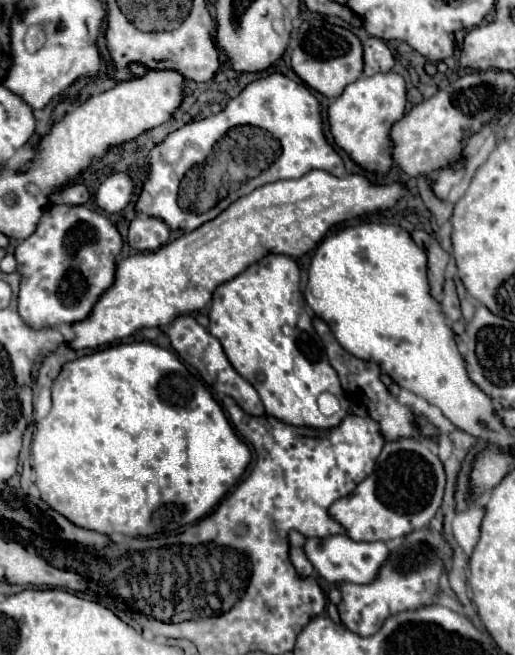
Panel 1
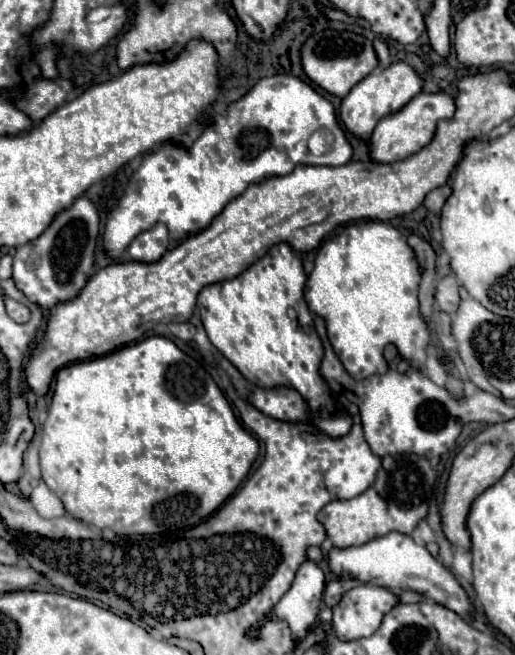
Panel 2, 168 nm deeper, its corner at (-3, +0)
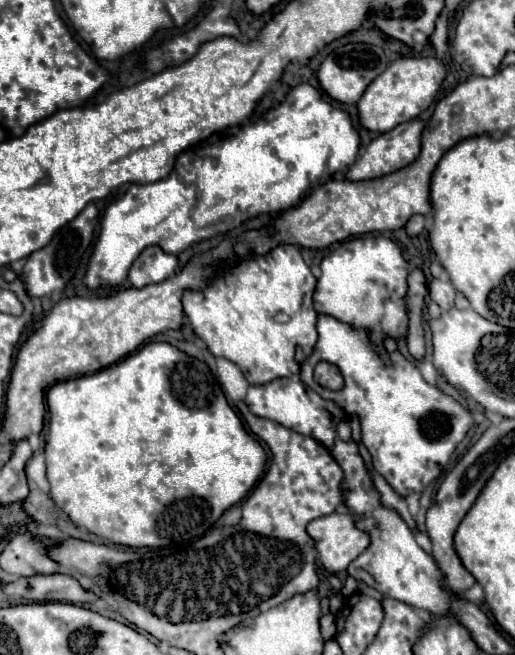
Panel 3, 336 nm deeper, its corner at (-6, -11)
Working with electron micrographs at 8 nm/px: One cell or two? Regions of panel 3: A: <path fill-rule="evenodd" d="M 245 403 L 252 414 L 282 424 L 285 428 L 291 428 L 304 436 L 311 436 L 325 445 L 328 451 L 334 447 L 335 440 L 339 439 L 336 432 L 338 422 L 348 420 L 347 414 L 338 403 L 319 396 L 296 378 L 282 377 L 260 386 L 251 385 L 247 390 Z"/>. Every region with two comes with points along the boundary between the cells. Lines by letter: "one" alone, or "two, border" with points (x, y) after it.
A: one

